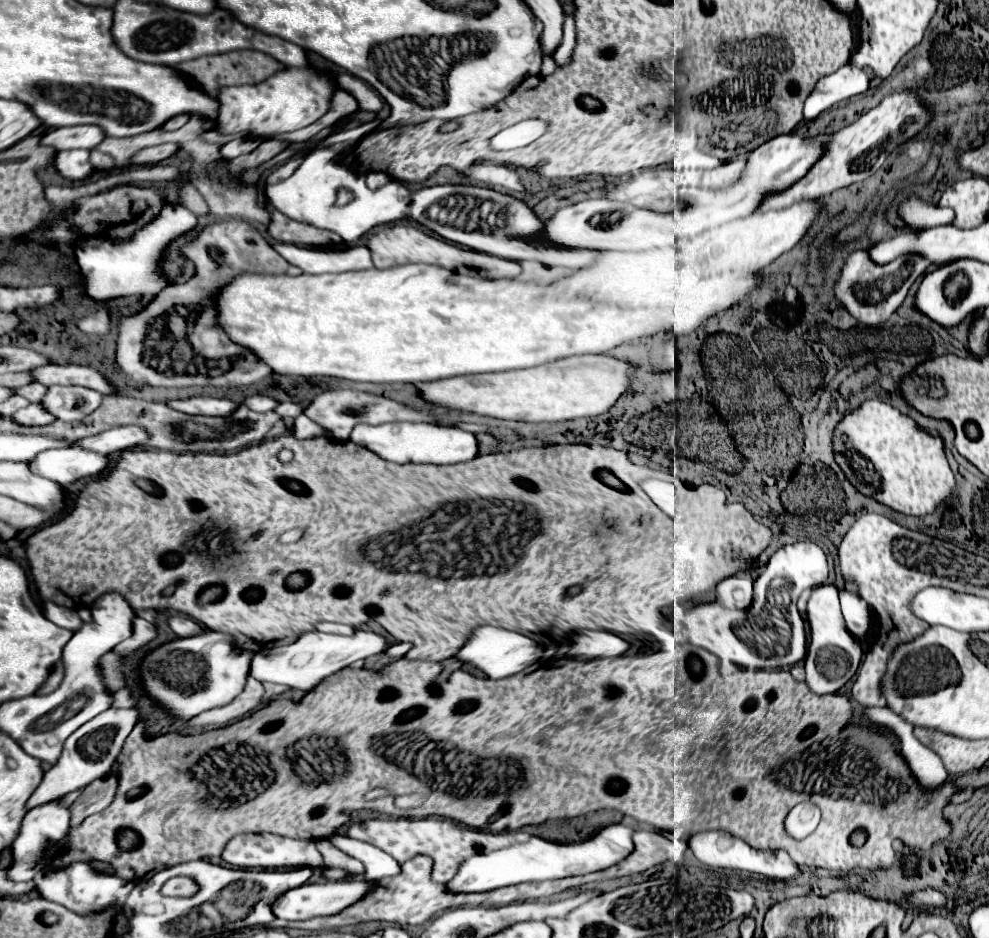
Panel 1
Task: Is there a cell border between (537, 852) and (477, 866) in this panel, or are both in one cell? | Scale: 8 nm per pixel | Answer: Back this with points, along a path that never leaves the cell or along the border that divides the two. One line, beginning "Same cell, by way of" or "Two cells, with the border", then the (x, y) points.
Same cell, by way of (507, 866)

